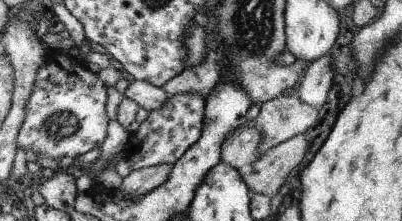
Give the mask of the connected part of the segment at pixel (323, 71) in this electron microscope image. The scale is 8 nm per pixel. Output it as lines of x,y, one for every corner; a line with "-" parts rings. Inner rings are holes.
328,53
310,62
296,90
300,101
318,109
332,85
332,68

